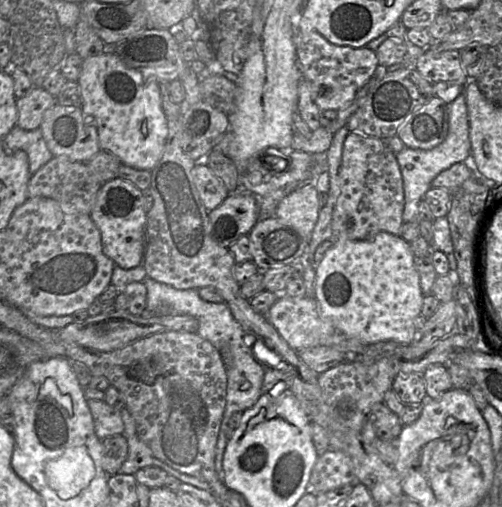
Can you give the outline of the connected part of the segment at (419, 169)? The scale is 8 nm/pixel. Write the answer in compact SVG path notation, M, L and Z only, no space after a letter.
M465 86L464 91L451 104L449 104L449 131L446 139L440 145L431 150L412 149L407 147L401 152L396 154L396 159L400 166L404 188L403 223L405 222L420 223L418 205L420 201L424 198L426 192L430 190L430 188L432 188L432 181L434 180L434 178L439 173L450 168L452 165L456 163L460 162L471 163L470 125L465 96Z

